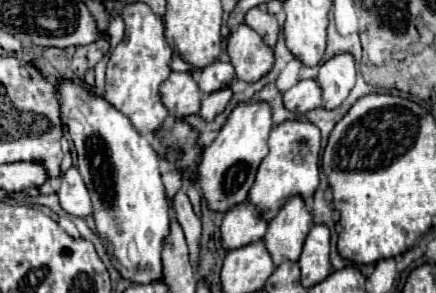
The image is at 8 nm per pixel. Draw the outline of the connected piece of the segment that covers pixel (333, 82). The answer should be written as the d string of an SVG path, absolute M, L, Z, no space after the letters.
M340 52L326 60L318 72L318 84L322 88L324 108L338 108L356 82L356 64L350 52Z

